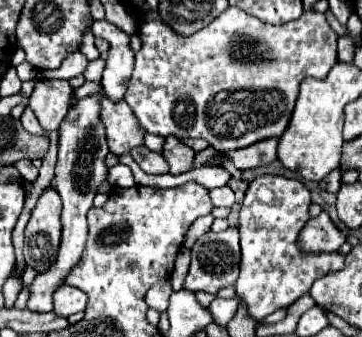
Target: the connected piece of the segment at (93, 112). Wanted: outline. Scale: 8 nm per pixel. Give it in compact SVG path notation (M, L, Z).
M95 93L85 99L77 99L59 127L59 159L55 167L53 187L63 199L63 215L61 215L63 239L61 239L59 257L53 269L49 269L45 275L37 275L31 285L31 299L27 303L27 309L37 311L37 313L53 311L53 291L57 289L57 283L63 281L63 277L79 263L81 251L87 239L85 215L93 205L93 197L97 195L97 185L107 179L105 155L109 153L109 149L107 149L107 139L105 139L105 127L99 119L99 101L101 101L101 93Z

